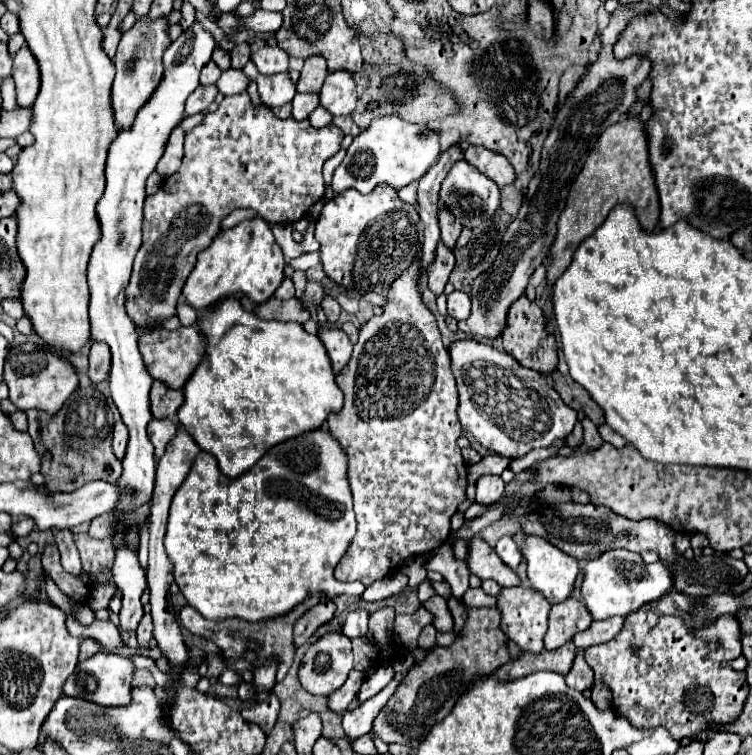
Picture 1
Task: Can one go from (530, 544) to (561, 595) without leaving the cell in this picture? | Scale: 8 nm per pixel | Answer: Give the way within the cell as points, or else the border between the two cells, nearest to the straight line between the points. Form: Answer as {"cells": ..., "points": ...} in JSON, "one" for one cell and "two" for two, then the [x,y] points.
{"cells":"one","points":[[543,573]]}

